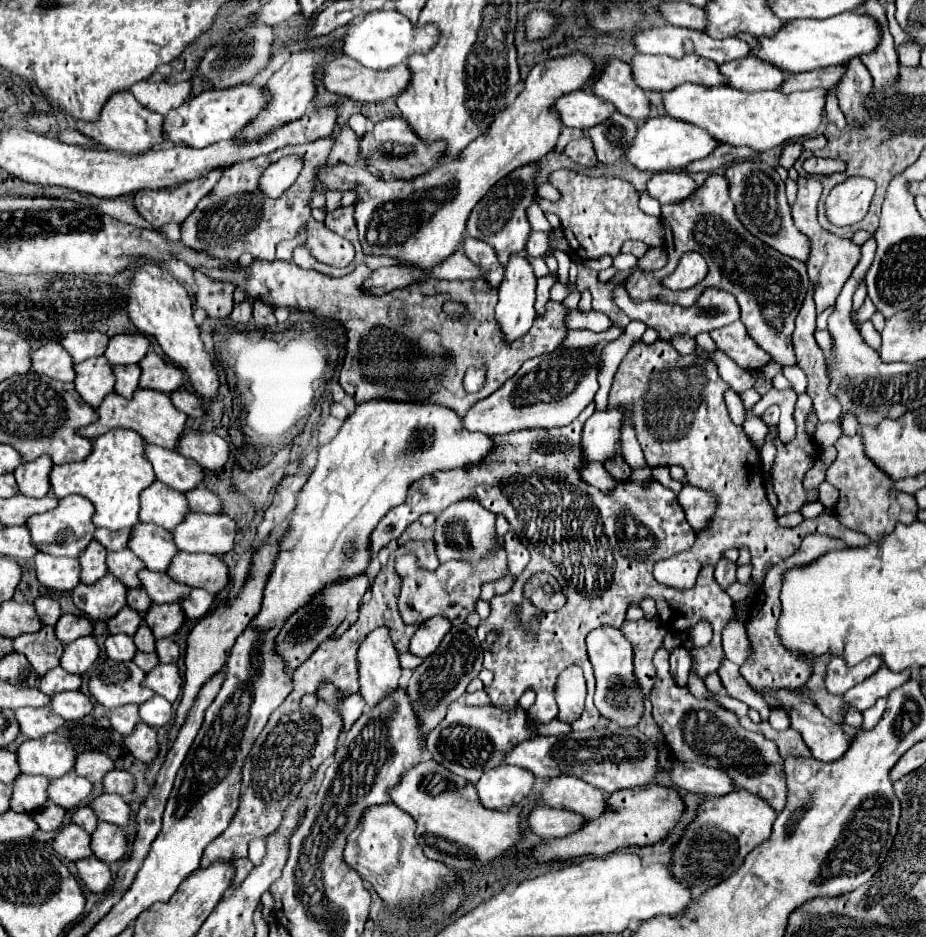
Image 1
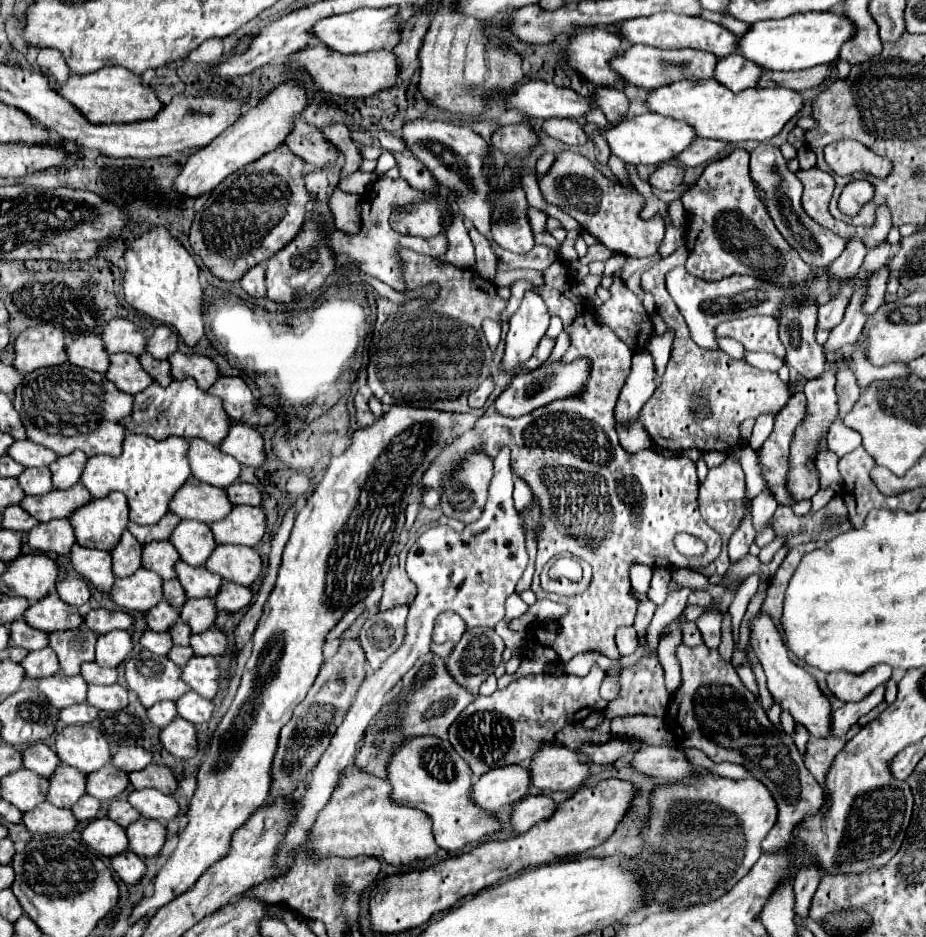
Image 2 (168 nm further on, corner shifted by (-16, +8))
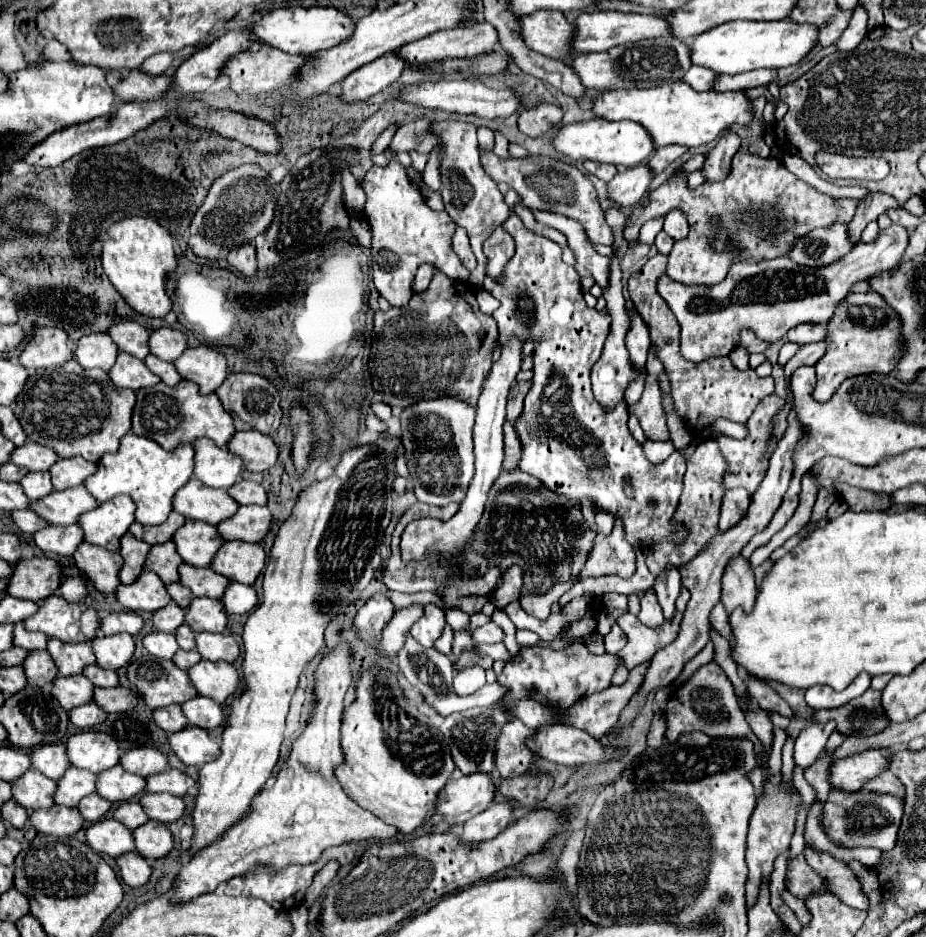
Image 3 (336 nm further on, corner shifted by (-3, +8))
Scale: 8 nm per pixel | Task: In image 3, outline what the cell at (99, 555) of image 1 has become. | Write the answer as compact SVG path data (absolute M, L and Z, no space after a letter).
M127 533L121 541L121 549L119 553L123 553L123 569L119 571L119 577L121 577L121 583L123 585L131 585L139 579L141 571L143 571L143 563L149 555L149 549L151 545L147 545L145 541L137 539L137 537L131 537L131 533Z

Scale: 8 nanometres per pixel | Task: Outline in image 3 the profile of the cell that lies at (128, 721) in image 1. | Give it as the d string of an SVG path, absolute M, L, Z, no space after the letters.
M179 703L167 705L163 709L155 709L153 711L153 719L167 733L183 731L189 725L189 721L187 721L187 717L185 717L185 713L183 713L183 709L181 709Z

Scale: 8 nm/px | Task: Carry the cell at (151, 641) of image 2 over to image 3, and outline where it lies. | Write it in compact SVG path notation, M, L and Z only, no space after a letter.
M153 631L153 633L145 635L143 645L145 645L145 649L147 649L151 655L155 655L155 657L159 657L159 659L171 659L171 657L179 651L177 639L175 639L175 635L171 635L171 633Z

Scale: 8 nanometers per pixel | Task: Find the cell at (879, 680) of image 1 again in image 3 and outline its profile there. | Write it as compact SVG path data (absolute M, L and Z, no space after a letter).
M831 721L823 723L823 725L815 725L815 723L807 725L795 741L795 753L793 753L795 767L807 769L811 763L815 763L815 759L821 755L827 739L831 735L827 731L833 731L833 729L835 729L835 725L831 725Z

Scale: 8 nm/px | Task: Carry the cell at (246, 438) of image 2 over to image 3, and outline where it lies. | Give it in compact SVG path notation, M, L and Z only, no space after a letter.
M239 431L229 443L229 449L235 451L235 455L243 457L243 465L247 471L261 473L267 471L277 463L279 447L277 443L263 433L255 431Z

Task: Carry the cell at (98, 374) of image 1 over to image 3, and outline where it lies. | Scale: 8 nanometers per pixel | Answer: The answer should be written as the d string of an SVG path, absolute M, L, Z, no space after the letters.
M119 353L117 363L109 371L109 377L111 381L115 381L115 385L123 389L133 389L133 391L157 385L161 381L161 377L151 373L141 359L131 357L127 353Z

